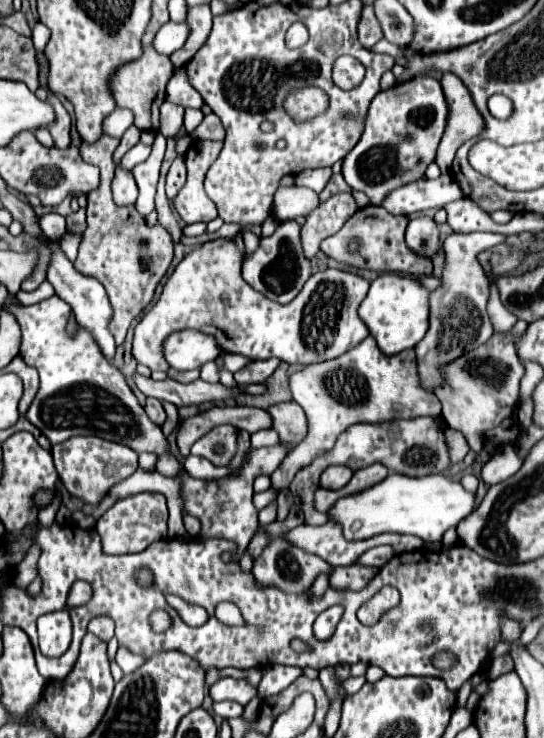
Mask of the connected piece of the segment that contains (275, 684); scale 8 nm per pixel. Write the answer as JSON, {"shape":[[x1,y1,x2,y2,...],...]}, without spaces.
{"shape":[[269,664,263,668,263,680,257,688,257,694,261,698,269,698,269,696,277,696,279,692,283,692,293,680,297,680,303,674,303,670,299,670,297,666,281,666,281,664]]}

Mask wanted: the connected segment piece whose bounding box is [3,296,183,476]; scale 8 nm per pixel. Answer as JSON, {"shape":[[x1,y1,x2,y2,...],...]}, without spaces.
{"shape":[[51,296,39,304,33,306,19,306,13,304,13,300,5,300,3,308,15,316,19,328,21,328,21,358,25,360,27,366,37,368,39,372,39,392,35,396,35,400,31,402,29,410,27,410,27,420,37,426,47,438,49,442,61,444,73,436,99,436,105,440,113,440,113,442,121,442,125,446,131,446,137,454,141,452,153,452,159,456,157,460,157,470,163,476,175,476,181,468,181,464,169,454,169,444,161,432,161,428,157,424,153,424,145,410,139,406,137,398,133,396,131,388,127,386,123,374,101,354,99,346,93,342,93,338,89,338,89,334,85,334,83,328,79,328,75,338,69,338,65,332,67,326,67,318,71,314,71,306,67,302,63,302,57,296]]}

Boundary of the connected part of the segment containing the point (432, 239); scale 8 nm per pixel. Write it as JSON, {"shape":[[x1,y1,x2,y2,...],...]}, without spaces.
{"shape":[[417,216,409,220,405,242,407,242,407,248,413,250,413,254,433,260,443,250,439,236,441,236,439,224,433,218]]}

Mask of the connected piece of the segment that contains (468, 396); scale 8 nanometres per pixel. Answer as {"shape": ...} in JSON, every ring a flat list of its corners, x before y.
{"shape":[[517,322,513,334,493,334,493,338,487,342,487,346,481,346,465,356,461,356,453,366,445,368,445,376,449,382,437,390,437,398,443,404,443,420,449,428,455,428,463,432,467,438,471,450,477,456,483,450,483,444,479,440,481,432,487,428,493,428,501,424,503,418,511,416,511,412,517,406,519,400,519,380,523,378,523,366,515,352,515,336,517,332,523,332,527,328,525,322]]}

